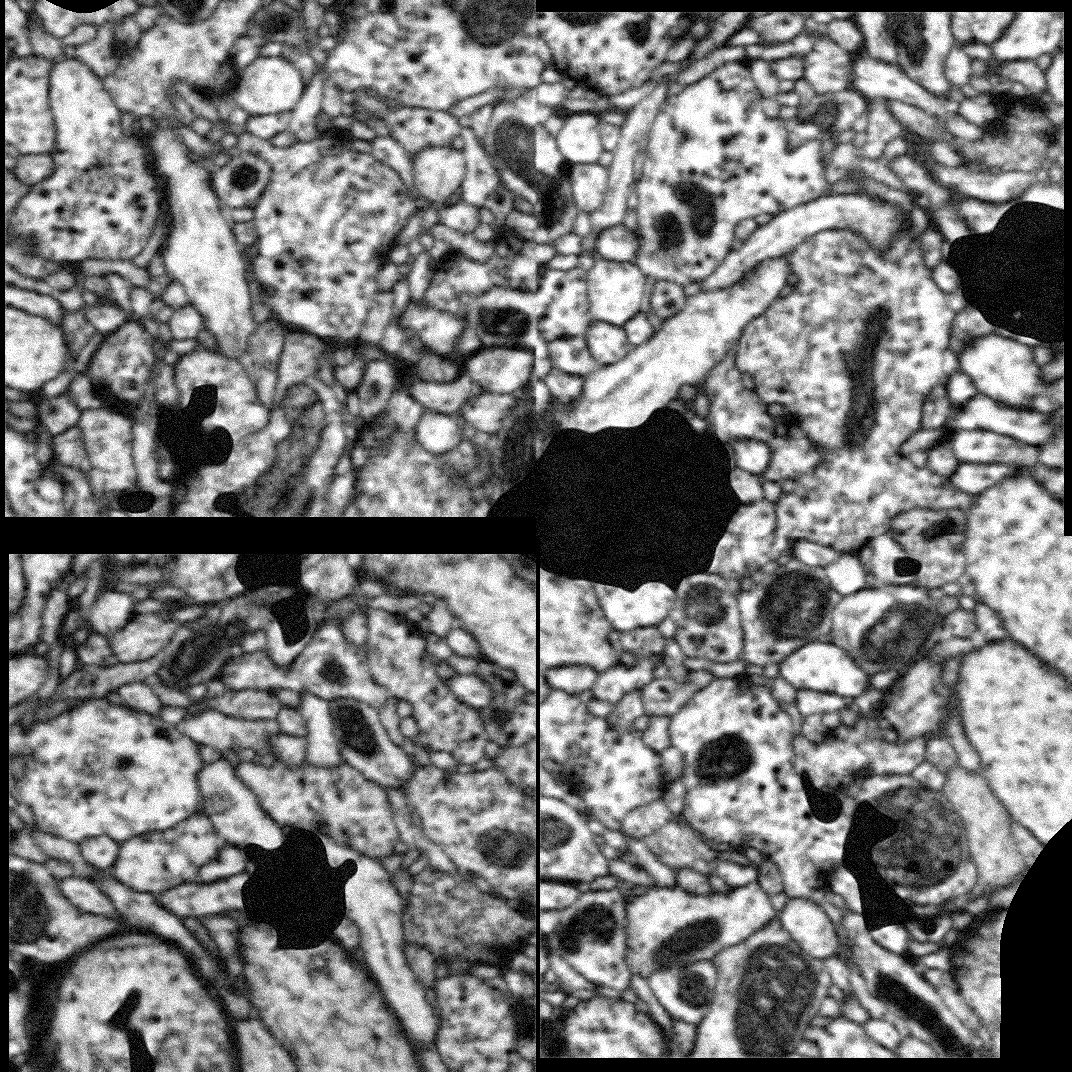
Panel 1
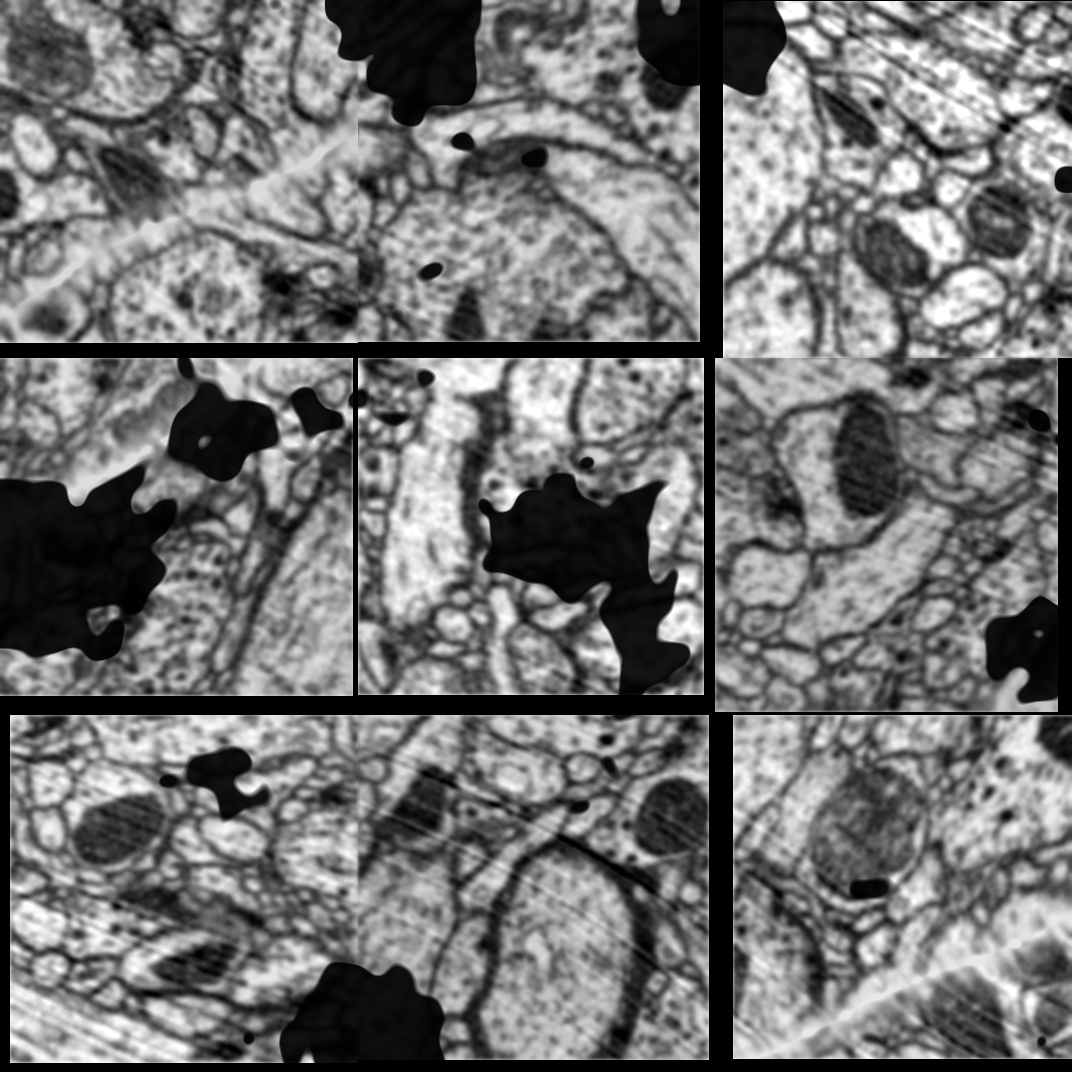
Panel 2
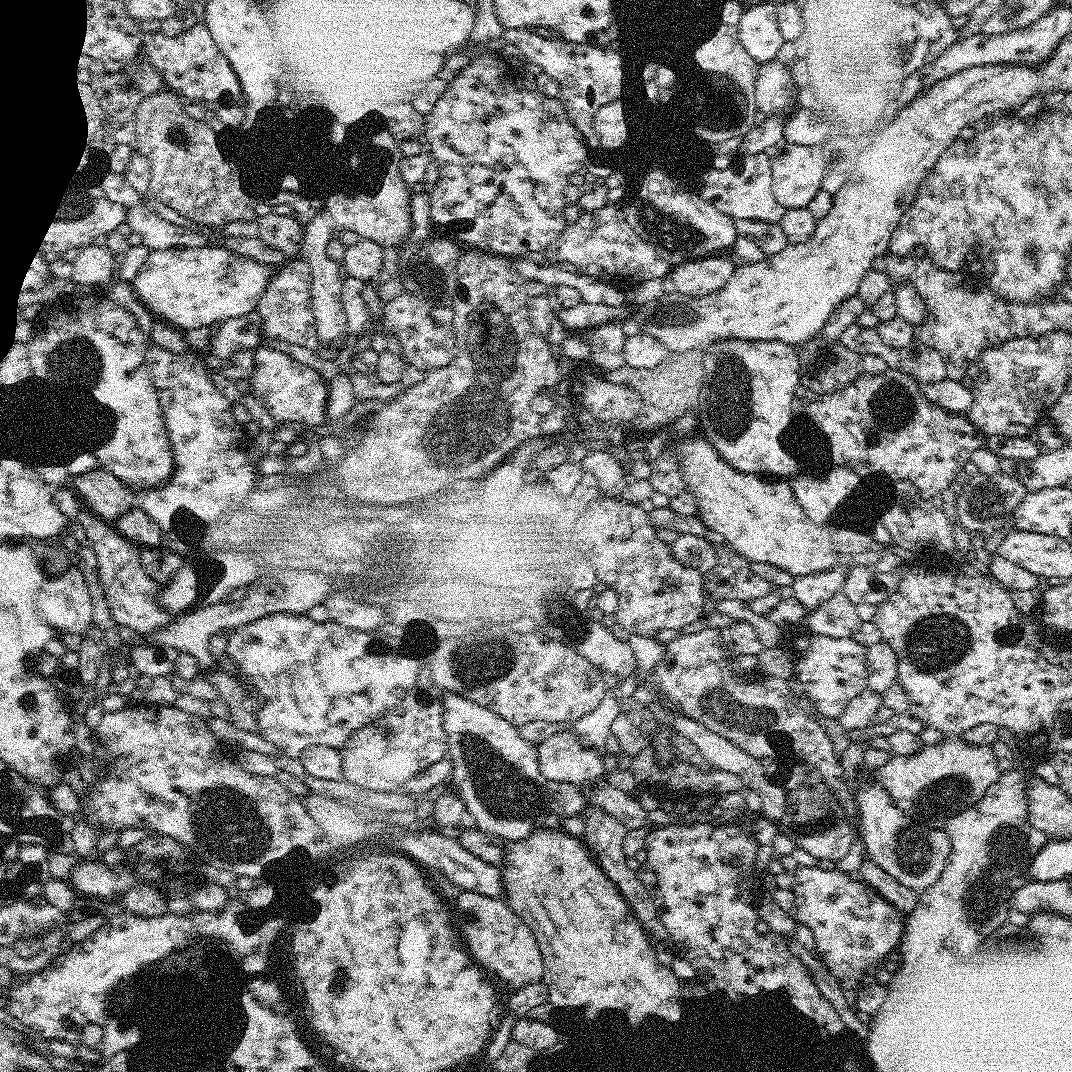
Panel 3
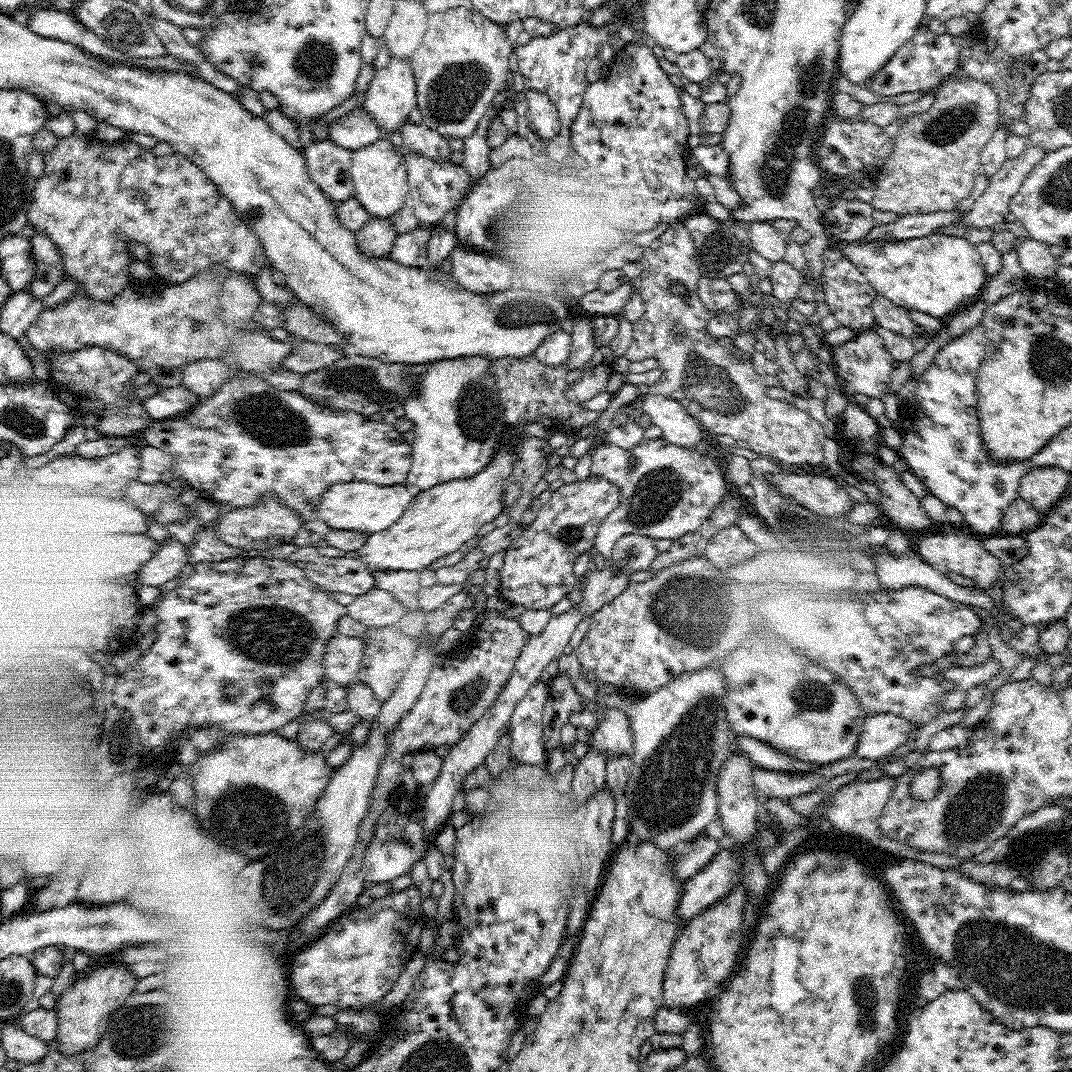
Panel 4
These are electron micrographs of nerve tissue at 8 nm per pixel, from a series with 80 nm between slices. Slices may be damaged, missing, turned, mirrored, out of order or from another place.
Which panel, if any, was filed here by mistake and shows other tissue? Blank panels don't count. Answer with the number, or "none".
none

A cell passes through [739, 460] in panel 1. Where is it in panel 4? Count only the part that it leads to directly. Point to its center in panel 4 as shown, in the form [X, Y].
[238, 299]

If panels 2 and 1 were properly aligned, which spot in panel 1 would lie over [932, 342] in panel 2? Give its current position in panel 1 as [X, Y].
[858, 705]

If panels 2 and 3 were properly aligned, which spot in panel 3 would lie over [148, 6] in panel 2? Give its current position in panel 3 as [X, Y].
[349, 391]

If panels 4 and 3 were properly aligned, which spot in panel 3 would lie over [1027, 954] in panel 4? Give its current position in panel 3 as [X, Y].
[164, 965]

